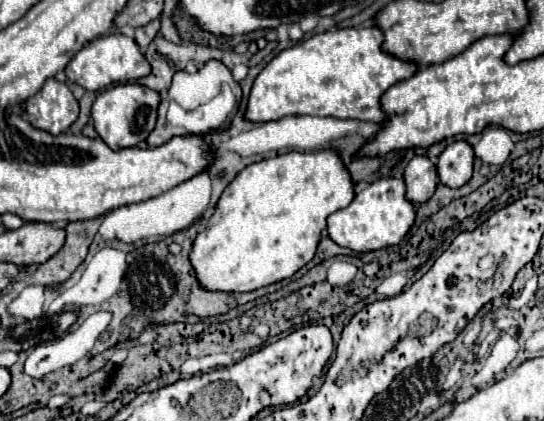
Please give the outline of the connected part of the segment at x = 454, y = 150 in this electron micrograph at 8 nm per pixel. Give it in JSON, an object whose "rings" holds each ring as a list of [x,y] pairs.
{"rings":[[[466,140],[452,142],[444,148],[444,152],[438,156],[438,176],[440,182],[448,188],[460,188],[472,178],[472,162],[474,152],[472,146]]]}

